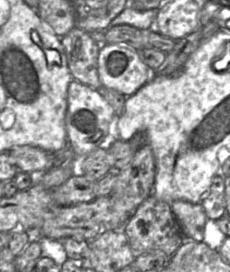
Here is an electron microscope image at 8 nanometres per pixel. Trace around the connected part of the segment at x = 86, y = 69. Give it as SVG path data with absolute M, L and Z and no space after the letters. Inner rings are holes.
M74 27L60 40L65 49L68 67L75 81L100 90L98 55L101 45L89 33Z

